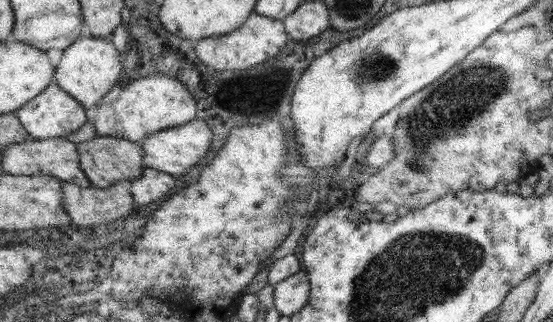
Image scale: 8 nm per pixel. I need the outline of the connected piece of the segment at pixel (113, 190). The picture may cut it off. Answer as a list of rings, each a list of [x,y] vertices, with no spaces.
[[[64,182],[66,209],[72,216],[73,222],[80,226],[91,227],[91,225],[102,225],[114,223],[118,219],[130,217],[138,207],[134,197],[133,188],[130,182],[116,182],[110,188],[100,188],[92,186],[82,187],[80,184]]]

